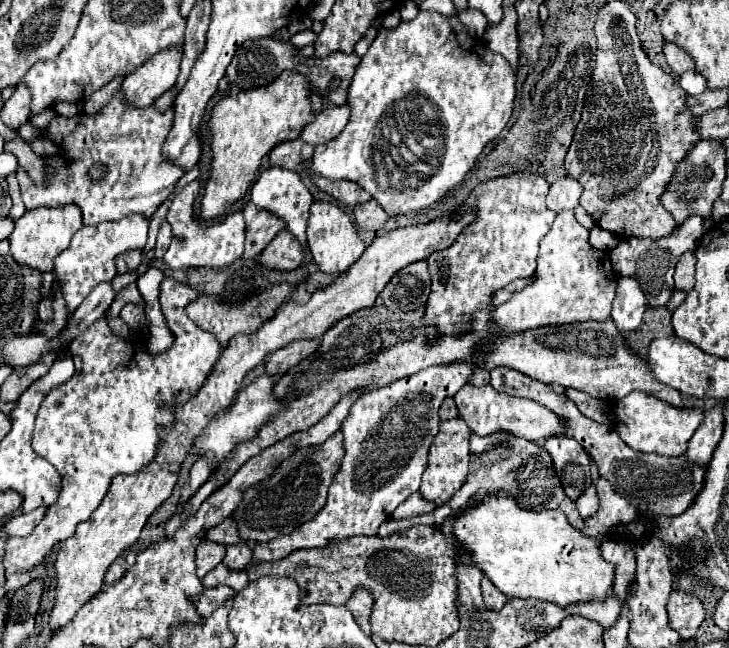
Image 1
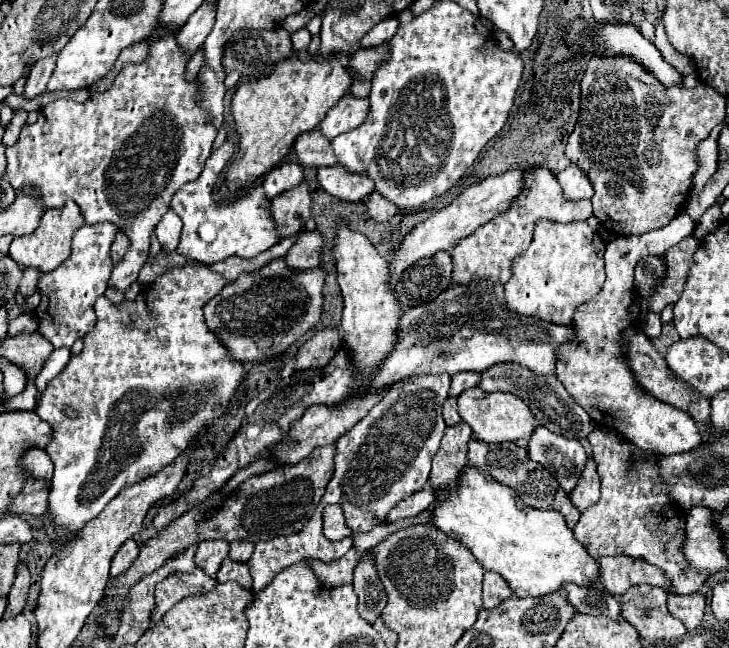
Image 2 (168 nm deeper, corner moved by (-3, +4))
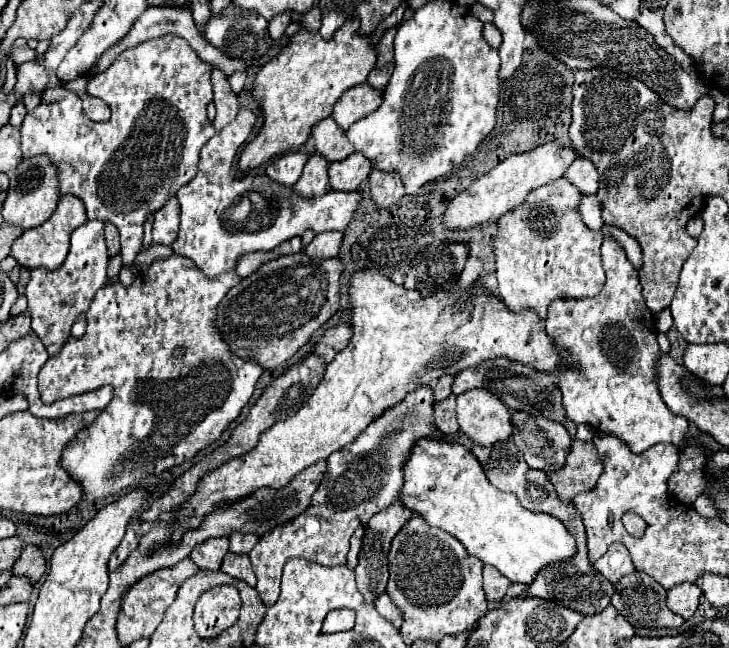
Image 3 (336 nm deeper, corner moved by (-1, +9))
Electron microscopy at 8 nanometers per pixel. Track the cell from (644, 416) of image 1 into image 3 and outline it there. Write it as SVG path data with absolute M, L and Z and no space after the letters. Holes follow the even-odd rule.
M609 237L603 239L601 259L607 275L603 291L591 299L553 301L545 321L557 351L565 349L575 361L575 367L559 365L555 369L567 417L621 437L635 453L643 453L657 443L683 447L687 443L689 421L667 409L655 385L657 329L653 313L643 301L637 269L621 245Z

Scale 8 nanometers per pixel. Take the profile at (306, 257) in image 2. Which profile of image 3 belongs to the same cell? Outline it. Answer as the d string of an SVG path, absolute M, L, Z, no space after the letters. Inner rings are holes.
M327 231L327 233L319 233L313 237L313 241L309 245L303 247L303 253L307 253L313 259L329 259L329 257L337 257L339 253L339 245L343 239L343 231Z

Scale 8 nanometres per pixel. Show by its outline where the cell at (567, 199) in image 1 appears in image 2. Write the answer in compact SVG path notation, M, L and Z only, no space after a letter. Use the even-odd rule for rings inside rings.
M569 164L563 172L557 174L557 180L559 180L565 196L569 196L573 200L593 196L593 186L591 186L587 174L577 164Z

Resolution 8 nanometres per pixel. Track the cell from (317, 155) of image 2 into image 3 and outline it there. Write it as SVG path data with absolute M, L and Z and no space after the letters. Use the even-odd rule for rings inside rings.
M331 117L319 121L313 127L311 137L315 141L315 151L327 157L329 163L341 161L353 153L353 145L347 141L345 133L337 127L337 123Z

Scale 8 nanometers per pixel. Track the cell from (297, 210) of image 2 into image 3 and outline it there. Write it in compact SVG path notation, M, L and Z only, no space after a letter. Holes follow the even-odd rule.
M311 155L307 165L303 167L303 173L295 185L299 197L303 199L319 199L321 195L327 193L329 177L327 177L327 165L329 161L323 159L321 155Z

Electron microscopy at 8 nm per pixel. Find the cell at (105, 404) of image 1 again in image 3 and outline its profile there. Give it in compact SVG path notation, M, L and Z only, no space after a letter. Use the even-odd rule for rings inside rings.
M171 255L171 257L165 257L165 259L159 259L155 261L145 273L139 273L135 277L135 281L129 285L129 287L123 287L121 283L113 283L113 285L105 285L103 289L99 289L99 293L95 293L93 301L91 301L91 307L87 311L87 331L81 339L73 339L69 337L67 343L63 345L63 349L49 357L47 363L43 365L43 369L39 371L39 395L41 395L41 401L43 403L55 403L63 397L71 397L71 395L77 395L77 393L87 393L87 391L95 391L103 385L111 385L113 387L113 399L109 401L107 409L103 409L97 419L87 425L85 429L81 429L73 441L67 445L67 449L63 449L61 453L61 465L63 469L69 473L71 479L75 479L75 483L83 489L83 499L107 499L111 495L117 495L121 493L123 489L127 487L135 487L141 479L153 475L153 473L161 473L173 465L181 465L183 461L191 459L197 451L201 451L203 447L207 447L209 443L213 443L215 439L219 439L221 431L239 415L239 411L247 405L247 401L251 399L253 395L253 389L255 389L255 383L261 375L261 367L251 361L251 359L241 359L241 357L235 357L227 343L221 339L221 335L217 333L217 327L215 327L215 313L217 313L217 305L219 301L223 299L223 295L241 281L241 277L231 271L231 273L221 273L219 277L215 277L215 281L211 281L209 277L203 277L203 273L199 273L199 267L193 265L191 259L183 257L183 255Z

